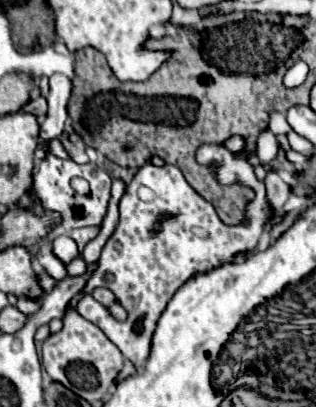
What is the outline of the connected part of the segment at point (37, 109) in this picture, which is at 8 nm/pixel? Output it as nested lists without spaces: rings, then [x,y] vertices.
[[[42,96],[32,98],[32,100],[28,102],[28,106],[24,106],[24,112],[34,114],[34,116],[42,122],[42,120],[46,118],[46,112],[48,112],[48,102],[46,102],[46,98],[42,98]]]

